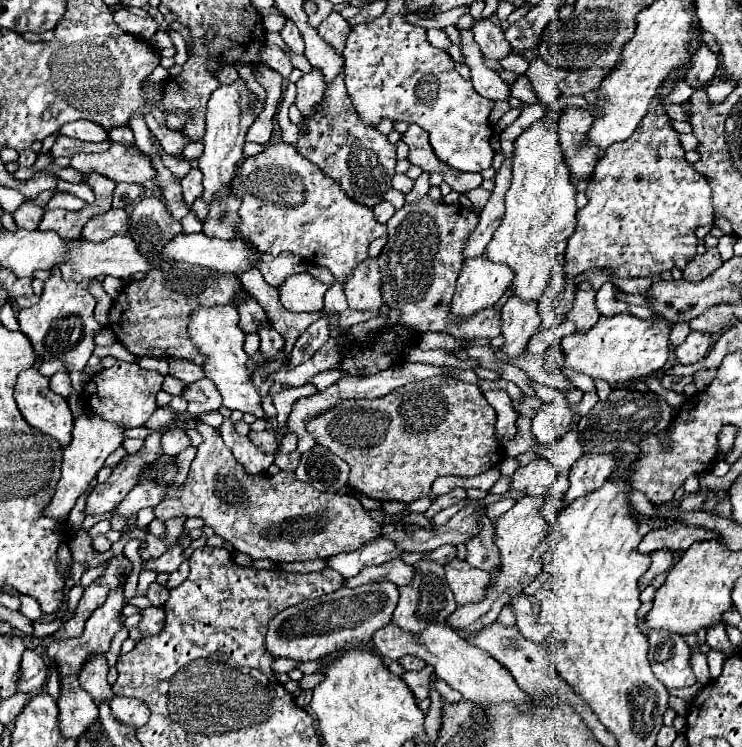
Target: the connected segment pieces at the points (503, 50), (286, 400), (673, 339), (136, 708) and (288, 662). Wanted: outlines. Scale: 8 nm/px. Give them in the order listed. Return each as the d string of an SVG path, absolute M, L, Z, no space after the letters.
M480 18L472 26L474 40L480 44L480 50L486 58L500 60L504 58L512 48L510 42L504 38L504 32L500 26L494 26L488 18Z
M304 384L300 388L290 388L290 390L282 390L282 392L274 394L274 406L278 410L278 416L276 416L276 420L278 420L278 442L286 434L284 424L288 420L290 410L292 410L292 404L298 398L306 398L306 396L312 396L312 394L316 394L316 386L314 384Z
M674 324L672 326L672 330L670 330L670 344L672 346L680 346L684 340L686 340L686 336L690 334L690 326L688 324Z
M114 696L110 702L110 710L114 714L116 720L120 720L122 724L128 724L132 728L140 728L148 722L148 708L134 698L124 698L124 696Z
M276 658L274 660L274 672L290 672L290 670L294 670L296 666L298 666L300 662L298 660L294 660L294 658Z

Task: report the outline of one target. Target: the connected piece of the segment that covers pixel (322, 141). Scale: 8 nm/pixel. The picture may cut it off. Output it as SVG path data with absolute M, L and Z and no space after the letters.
M344 70L326 86L324 98L312 116L302 116L296 150L316 164L326 176L332 176L350 200L373 208L384 200L384 194L392 188L392 176L396 168L396 148L374 126L362 122L352 108L352 100L346 92Z

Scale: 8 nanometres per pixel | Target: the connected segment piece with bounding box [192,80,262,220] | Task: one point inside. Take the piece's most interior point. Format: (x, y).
(231, 109)

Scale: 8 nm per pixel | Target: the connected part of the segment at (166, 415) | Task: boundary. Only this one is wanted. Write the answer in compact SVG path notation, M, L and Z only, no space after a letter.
M158 408L158 410L154 412L154 416L150 416L150 420L148 420L144 426L150 426L150 428L154 428L154 430L160 430L162 426L168 426L168 424L174 420L174 414L176 414L176 412L172 412L170 408Z

